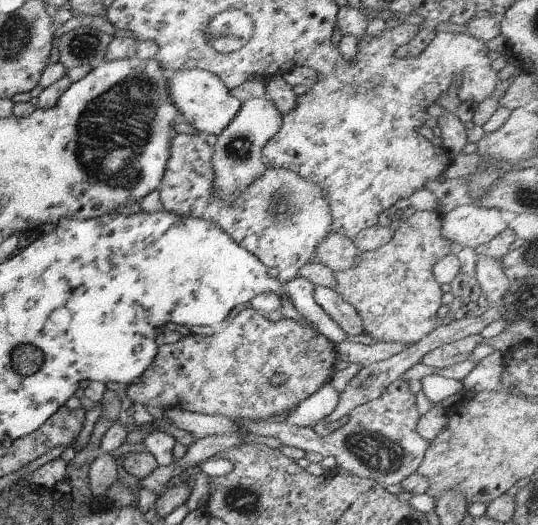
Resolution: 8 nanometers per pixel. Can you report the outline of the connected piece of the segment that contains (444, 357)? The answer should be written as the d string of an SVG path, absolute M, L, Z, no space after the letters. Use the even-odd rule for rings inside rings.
M470 335L460 340L454 340L442 346L437 346L434 350L424 355L420 363L432 368L448 368L458 362L469 360L474 348L483 340L480 335Z

